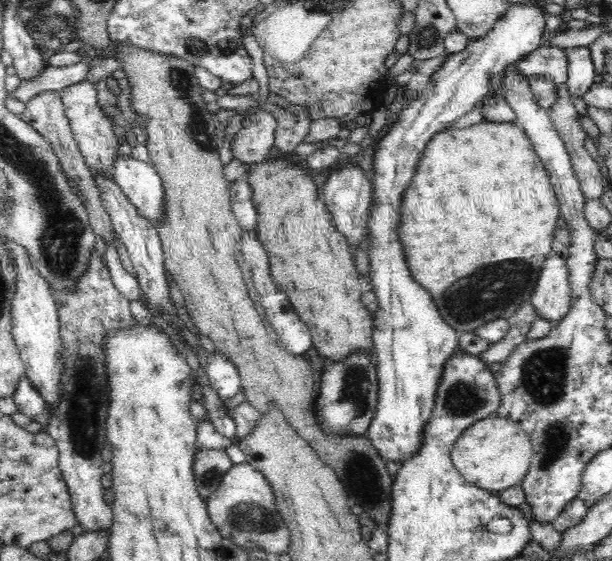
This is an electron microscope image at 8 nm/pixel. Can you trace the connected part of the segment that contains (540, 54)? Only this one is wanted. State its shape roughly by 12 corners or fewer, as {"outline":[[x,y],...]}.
{"outline":[[539,46],[516,61],[504,78],[568,78],[566,53]]}

